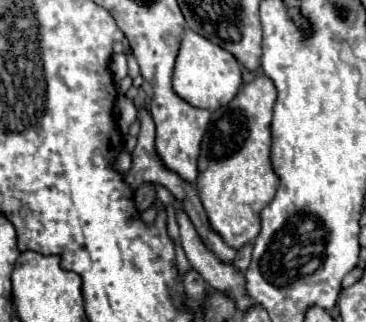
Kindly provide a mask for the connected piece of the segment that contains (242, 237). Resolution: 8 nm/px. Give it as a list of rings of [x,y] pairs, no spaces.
[[[265,75],[255,77],[251,83],[247,83],[231,103],[225,107],[219,107],[213,111],[209,129],[201,143],[201,153],[197,159],[197,191],[201,197],[201,203],[209,217],[209,227],[223,237],[223,241],[239,249],[247,243],[253,243],[255,235],[259,235],[259,211],[267,203],[271,203],[271,195],[275,195],[275,187],[279,185],[279,179],[271,167],[271,111],[275,105],[275,85]]]

